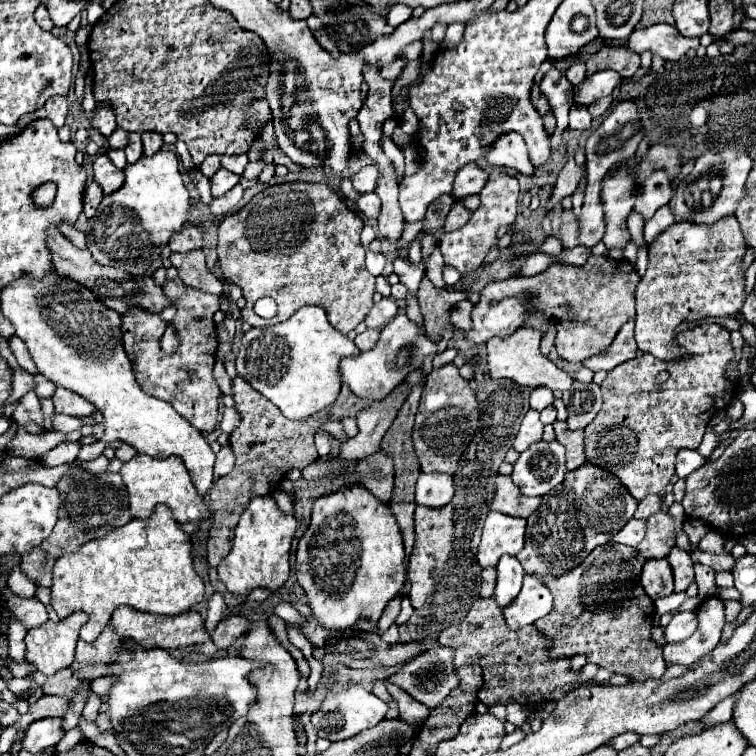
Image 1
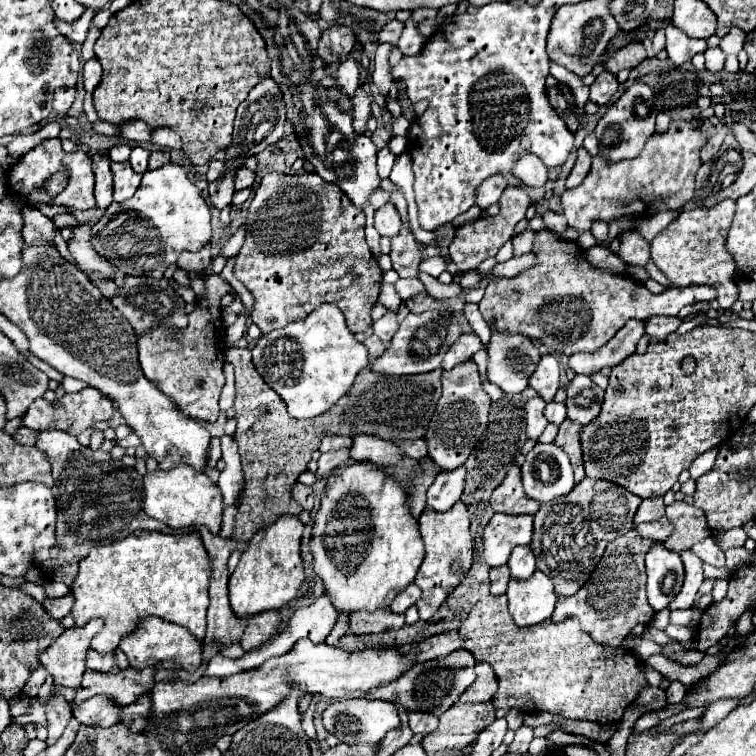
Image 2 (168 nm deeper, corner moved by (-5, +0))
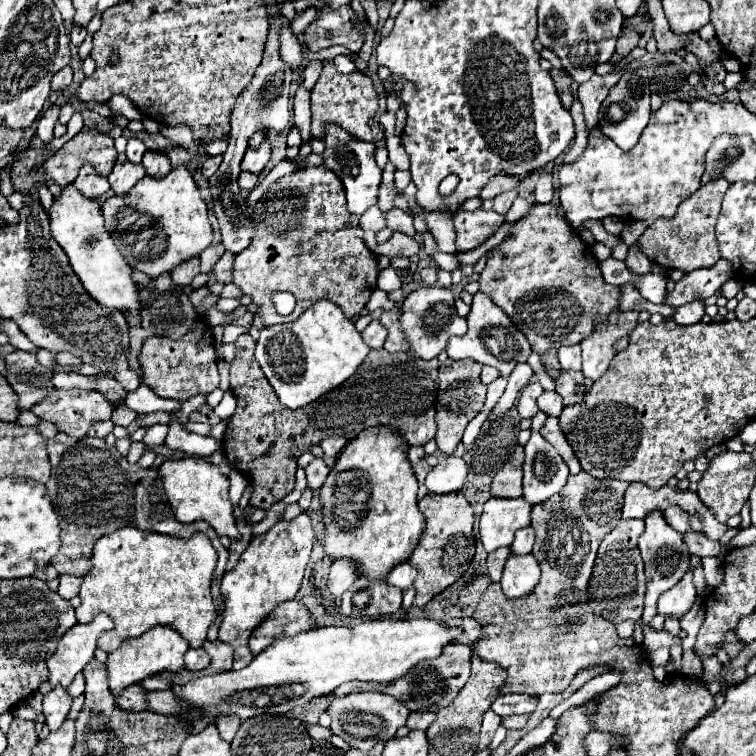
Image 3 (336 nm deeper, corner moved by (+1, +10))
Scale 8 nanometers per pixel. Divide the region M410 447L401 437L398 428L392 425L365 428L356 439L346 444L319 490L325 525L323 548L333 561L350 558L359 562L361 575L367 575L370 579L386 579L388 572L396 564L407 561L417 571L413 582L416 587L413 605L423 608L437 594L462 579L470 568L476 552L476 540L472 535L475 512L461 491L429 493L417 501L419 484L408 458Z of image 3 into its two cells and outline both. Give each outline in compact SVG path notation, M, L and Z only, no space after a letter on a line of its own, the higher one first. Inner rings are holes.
M379 425L371 428L365 428L365 430L360 431L360 434L356 436L356 439L349 441L346 444L346 447L342 449L342 452L340 452L340 455L336 459L336 465L330 469L330 473L328 473L326 481L319 490L320 503L322 503L323 522L325 525L324 551L331 556L333 561L340 558L350 558L359 562L361 575L367 575L370 579L386 579L388 572L390 572L396 564L408 561L414 551L414 547L416 546L418 539L420 539L422 532L424 532L426 517L424 517L424 514L420 511L416 499L419 484L416 481L416 476L414 476L415 474L412 469L412 463L410 463L408 458L410 447L411 445L409 445L408 442L401 437L400 431L398 431L398 428L395 428L395 426Z
M461 491L448 494L429 493L417 503L420 511L426 517L425 527L407 562L417 571L413 582L416 587L413 605L423 608L437 594L462 579L464 573L470 568L474 552L476 552L476 540L472 535L475 512Z

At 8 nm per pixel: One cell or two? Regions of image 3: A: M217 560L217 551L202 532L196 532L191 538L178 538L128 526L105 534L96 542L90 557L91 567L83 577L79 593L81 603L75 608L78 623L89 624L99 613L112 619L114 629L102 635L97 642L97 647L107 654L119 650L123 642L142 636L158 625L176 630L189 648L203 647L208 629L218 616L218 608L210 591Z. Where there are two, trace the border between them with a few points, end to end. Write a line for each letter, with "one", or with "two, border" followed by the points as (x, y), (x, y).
A: one

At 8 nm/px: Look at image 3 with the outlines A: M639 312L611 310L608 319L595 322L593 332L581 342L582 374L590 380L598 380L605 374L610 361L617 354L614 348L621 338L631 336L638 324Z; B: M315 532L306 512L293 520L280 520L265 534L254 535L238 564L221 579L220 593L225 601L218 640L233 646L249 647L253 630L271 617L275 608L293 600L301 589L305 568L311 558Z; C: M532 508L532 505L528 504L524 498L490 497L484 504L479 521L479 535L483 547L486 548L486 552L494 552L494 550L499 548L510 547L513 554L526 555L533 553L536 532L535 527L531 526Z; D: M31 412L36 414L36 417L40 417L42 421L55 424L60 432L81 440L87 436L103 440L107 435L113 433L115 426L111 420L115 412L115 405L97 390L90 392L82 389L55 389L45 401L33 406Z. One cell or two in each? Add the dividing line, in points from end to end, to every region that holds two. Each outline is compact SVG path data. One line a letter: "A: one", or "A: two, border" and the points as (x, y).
A: one
B: one
C: two, border (530, 525), (520, 528), (514, 534), (513, 541), (508, 546)
D: two, border (110, 420), (102, 419), (96, 421), (87, 431), (87, 435)

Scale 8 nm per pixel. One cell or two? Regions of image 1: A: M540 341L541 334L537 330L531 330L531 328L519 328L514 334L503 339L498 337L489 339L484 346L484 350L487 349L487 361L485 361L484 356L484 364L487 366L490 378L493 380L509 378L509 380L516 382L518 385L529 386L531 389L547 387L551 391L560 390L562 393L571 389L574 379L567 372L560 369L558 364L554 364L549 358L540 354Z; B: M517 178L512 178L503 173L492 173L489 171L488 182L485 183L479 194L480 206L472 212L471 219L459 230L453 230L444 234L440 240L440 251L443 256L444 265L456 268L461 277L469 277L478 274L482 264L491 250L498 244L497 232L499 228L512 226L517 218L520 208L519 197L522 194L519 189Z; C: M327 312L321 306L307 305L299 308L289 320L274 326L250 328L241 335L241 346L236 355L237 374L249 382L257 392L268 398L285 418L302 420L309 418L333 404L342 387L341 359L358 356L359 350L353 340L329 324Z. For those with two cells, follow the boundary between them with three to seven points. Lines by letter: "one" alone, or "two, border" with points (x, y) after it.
A: one
B: one
C: one

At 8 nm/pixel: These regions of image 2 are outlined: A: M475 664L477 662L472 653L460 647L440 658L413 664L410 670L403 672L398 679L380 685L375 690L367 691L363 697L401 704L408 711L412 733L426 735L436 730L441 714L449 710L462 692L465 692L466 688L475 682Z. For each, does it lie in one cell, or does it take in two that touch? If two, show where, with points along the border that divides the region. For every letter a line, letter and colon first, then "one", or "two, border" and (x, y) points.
A: two, border (408, 711), (432, 711), (438, 717)

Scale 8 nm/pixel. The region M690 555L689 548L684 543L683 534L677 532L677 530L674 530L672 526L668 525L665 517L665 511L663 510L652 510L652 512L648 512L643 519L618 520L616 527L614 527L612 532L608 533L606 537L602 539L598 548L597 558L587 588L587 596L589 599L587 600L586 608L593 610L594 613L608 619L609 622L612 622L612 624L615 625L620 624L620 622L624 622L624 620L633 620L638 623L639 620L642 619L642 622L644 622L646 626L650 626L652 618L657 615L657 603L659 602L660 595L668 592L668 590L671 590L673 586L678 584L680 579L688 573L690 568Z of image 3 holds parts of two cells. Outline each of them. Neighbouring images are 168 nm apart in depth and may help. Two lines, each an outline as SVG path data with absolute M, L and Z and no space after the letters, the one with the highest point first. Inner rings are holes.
M652 510L646 514L643 522L645 528L638 537L638 549L644 564L647 589L641 619L646 626L650 626L652 618L657 615L657 603L660 595L671 590L688 573L691 554L688 546L684 543L683 534L668 525L665 511Z
M643 519L618 520L616 527L602 539L598 548L597 558L587 588L589 599L586 608L593 610L594 613L608 619L615 625L624 622L624 620L633 620L638 623L643 616L647 582L643 560L638 549L638 537L643 533L644 528Z

